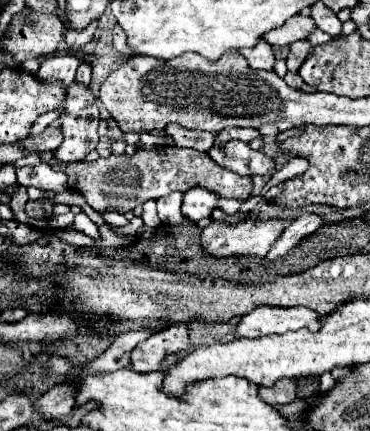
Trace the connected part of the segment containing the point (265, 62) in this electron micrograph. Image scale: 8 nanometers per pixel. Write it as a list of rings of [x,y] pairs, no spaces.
[[[260,40],[254,48],[242,48],[240,54],[248,60],[248,64],[252,68],[258,68],[258,70],[274,70],[274,52],[272,52],[272,46],[264,40]]]

